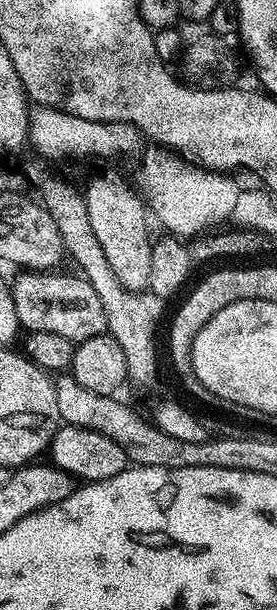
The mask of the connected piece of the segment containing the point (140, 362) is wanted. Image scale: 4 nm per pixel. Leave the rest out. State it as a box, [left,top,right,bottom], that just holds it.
[26,160,165,383]

